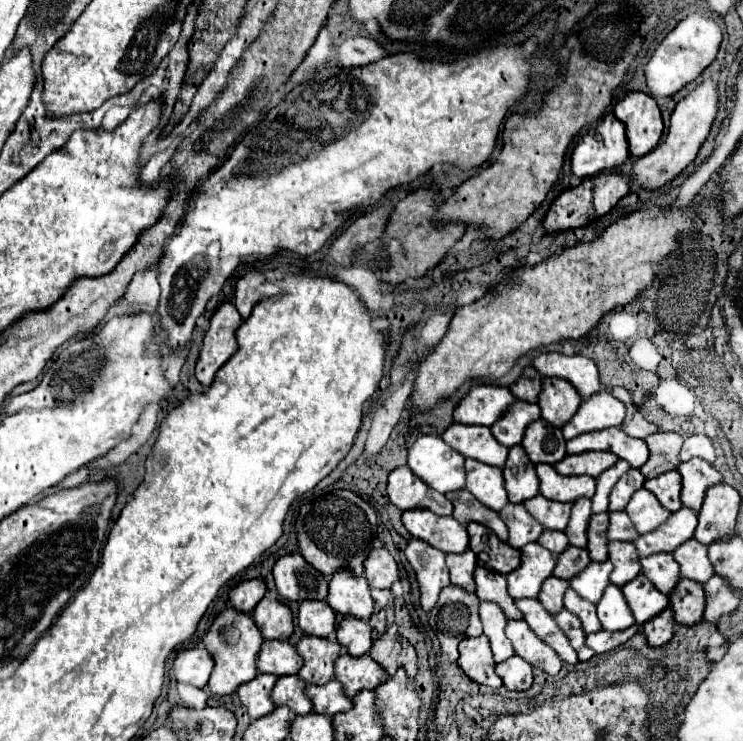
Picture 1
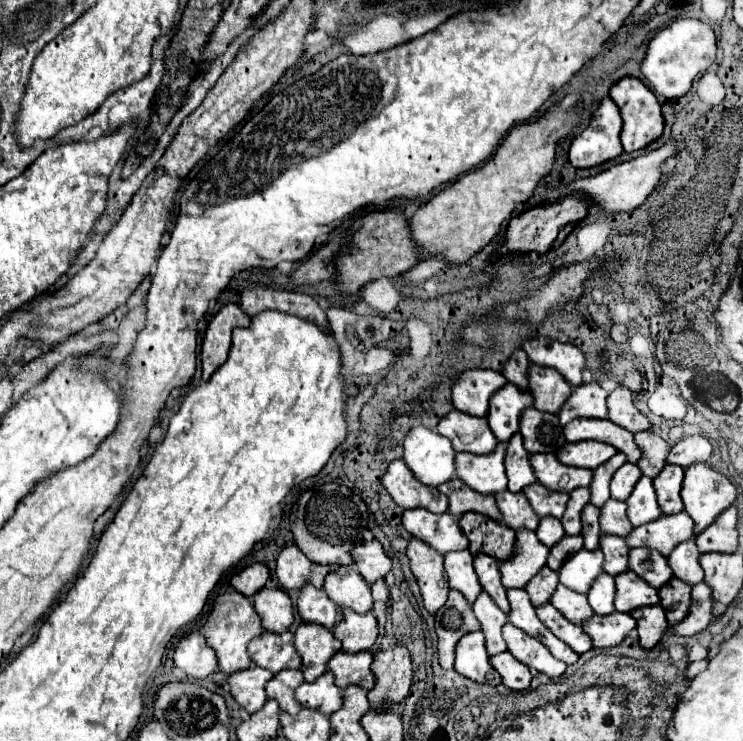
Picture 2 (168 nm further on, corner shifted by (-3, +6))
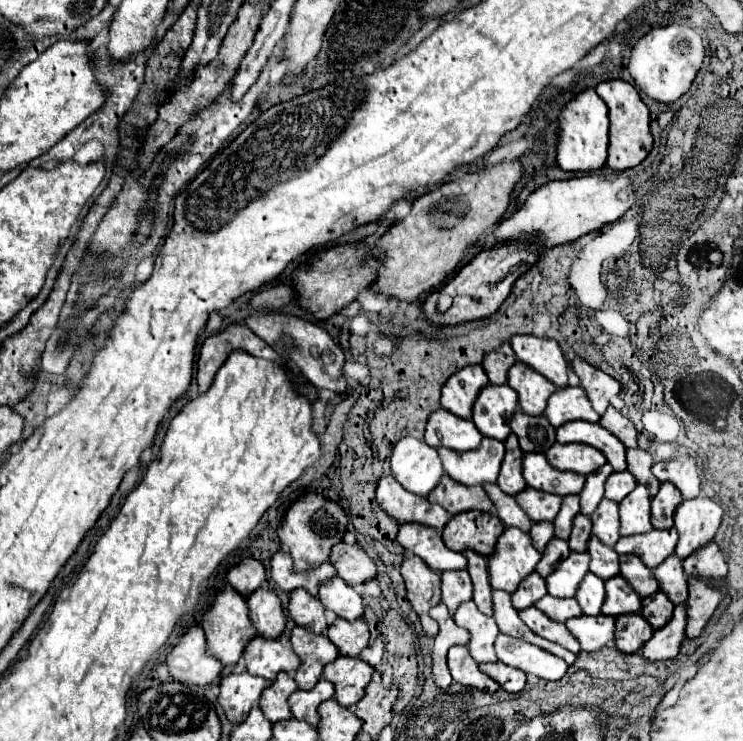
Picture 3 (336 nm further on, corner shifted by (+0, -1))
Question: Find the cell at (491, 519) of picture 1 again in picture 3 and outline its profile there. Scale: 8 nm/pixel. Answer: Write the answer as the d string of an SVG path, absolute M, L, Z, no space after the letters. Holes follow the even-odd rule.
M449 475L441 477L441 483L429 493L427 499L429 499L429 503L441 505L451 515L457 515L457 513L469 511L469 509L491 511L491 507L493 507L491 499L483 491L483 487L465 487L453 479L449 479Z

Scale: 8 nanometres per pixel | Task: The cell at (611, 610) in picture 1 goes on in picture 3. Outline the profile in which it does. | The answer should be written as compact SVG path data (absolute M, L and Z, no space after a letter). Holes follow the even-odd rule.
M593 573L585 575L585 579L581 581L581 587L577 587L575 599L577 599L579 607L583 609L583 615L599 615L601 605L605 601L605 585L603 585L603 581Z

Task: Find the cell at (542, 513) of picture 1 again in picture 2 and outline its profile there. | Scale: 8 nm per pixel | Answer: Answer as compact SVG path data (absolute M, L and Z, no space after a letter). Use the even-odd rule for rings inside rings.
M538 482L524 488L522 490L524 496L528 498L528 502L532 504L534 512L544 518L544 516L554 516L554 518L562 518L564 510L566 510L566 504L570 500L568 494L560 494L560 492L552 492L544 486L540 486Z

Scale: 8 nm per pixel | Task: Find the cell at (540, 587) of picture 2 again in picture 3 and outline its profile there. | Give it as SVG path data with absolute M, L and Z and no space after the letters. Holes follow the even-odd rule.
M531 573L521 581L517 591L511 593L511 603L515 609L525 609L531 607L535 601L539 601L547 593L545 579L539 573Z

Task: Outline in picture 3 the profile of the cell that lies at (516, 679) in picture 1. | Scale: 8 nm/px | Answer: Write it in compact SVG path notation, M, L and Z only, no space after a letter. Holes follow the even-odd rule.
M497 661L497 663L481 663L479 669L483 673L487 673L491 679L495 679L509 693L517 693L517 691L521 691L525 687L525 673L515 669L515 667L505 665L501 661Z

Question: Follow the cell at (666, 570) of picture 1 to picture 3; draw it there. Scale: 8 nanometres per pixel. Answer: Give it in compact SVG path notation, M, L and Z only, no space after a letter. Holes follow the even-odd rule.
M621 555L619 561L621 561L619 575L637 591L637 595L647 597L647 595L653 595L655 591L659 591L659 585L655 581L651 569L647 569L637 555Z

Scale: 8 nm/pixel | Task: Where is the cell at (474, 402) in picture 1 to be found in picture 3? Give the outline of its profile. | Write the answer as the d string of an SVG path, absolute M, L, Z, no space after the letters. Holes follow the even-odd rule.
M469 365L447 379L441 389L441 407L457 417L471 419L473 403L479 391L489 383L481 365Z

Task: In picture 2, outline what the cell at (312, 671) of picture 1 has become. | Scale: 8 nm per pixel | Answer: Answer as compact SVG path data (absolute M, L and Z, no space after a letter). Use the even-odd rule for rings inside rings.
M302 624L294 634L294 646L302 656L302 672L308 682L314 682L326 672L328 660L342 650L340 640L318 624Z

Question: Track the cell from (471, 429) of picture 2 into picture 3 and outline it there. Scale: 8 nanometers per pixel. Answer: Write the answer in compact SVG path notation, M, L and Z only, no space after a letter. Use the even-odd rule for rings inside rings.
M445 409L429 415L425 429L425 443L431 447L449 447L453 451L471 451L479 447L483 435L469 419L461 419Z

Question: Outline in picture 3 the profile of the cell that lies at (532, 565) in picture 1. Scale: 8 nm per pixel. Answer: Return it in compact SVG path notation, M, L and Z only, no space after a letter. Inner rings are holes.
M507 527L497 541L495 555L487 559L491 587L507 593L515 591L517 585L535 571L539 559L541 553L533 549L529 535L517 527Z

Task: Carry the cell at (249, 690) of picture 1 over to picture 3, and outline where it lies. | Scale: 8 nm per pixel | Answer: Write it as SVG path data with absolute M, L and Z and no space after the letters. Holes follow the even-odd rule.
M249 673L223 677L219 683L219 689L221 689L219 705L223 707L227 719L235 725L245 721L251 707L259 703L261 691L269 685L271 685L271 681L249 675Z

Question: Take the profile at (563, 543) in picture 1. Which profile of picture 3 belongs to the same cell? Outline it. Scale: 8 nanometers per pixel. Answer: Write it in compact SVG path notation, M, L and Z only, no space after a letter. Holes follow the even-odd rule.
M551 521L533 523L533 525L531 525L531 531L529 531L529 537L531 537L533 547L535 547L539 553L543 553L545 545L547 545L549 539L553 537L553 523L551 523Z

